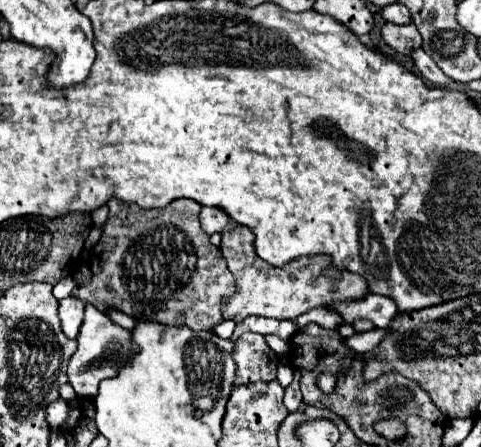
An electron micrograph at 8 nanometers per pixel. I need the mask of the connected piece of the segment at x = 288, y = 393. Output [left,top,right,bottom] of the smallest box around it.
[283,369,301,412]

